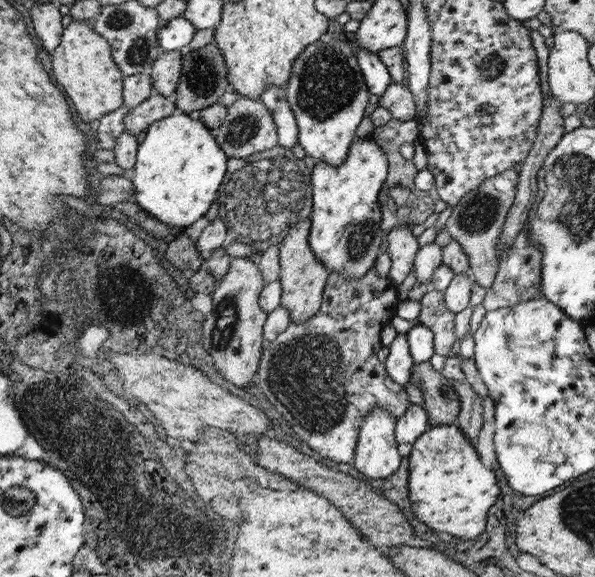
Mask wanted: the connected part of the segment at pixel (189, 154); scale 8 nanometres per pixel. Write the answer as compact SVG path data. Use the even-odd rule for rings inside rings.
M173 111L171 115L149 125L145 137L138 144L135 161L128 174L134 187L133 200L153 219L167 226L181 227L183 230L180 233L185 233L184 230L203 216L216 199L227 160L228 158L213 139L212 130L206 128L201 121L191 119L186 113Z

